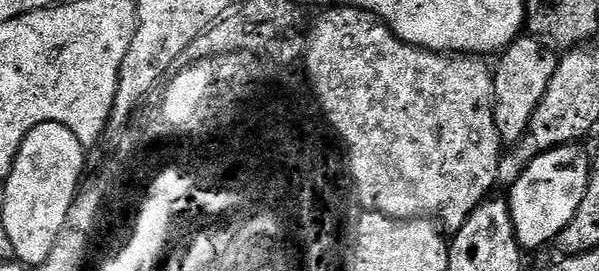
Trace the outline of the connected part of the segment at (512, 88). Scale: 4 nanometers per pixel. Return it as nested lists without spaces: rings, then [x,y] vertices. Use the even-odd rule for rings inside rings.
[[[527,35],[517,37],[507,49],[503,50],[499,58],[500,66],[497,64],[494,69],[496,121],[505,139],[519,139],[527,134],[532,116],[538,111],[556,74],[558,53],[555,51],[557,50],[541,40],[539,36],[536,37],[527,37]]]

